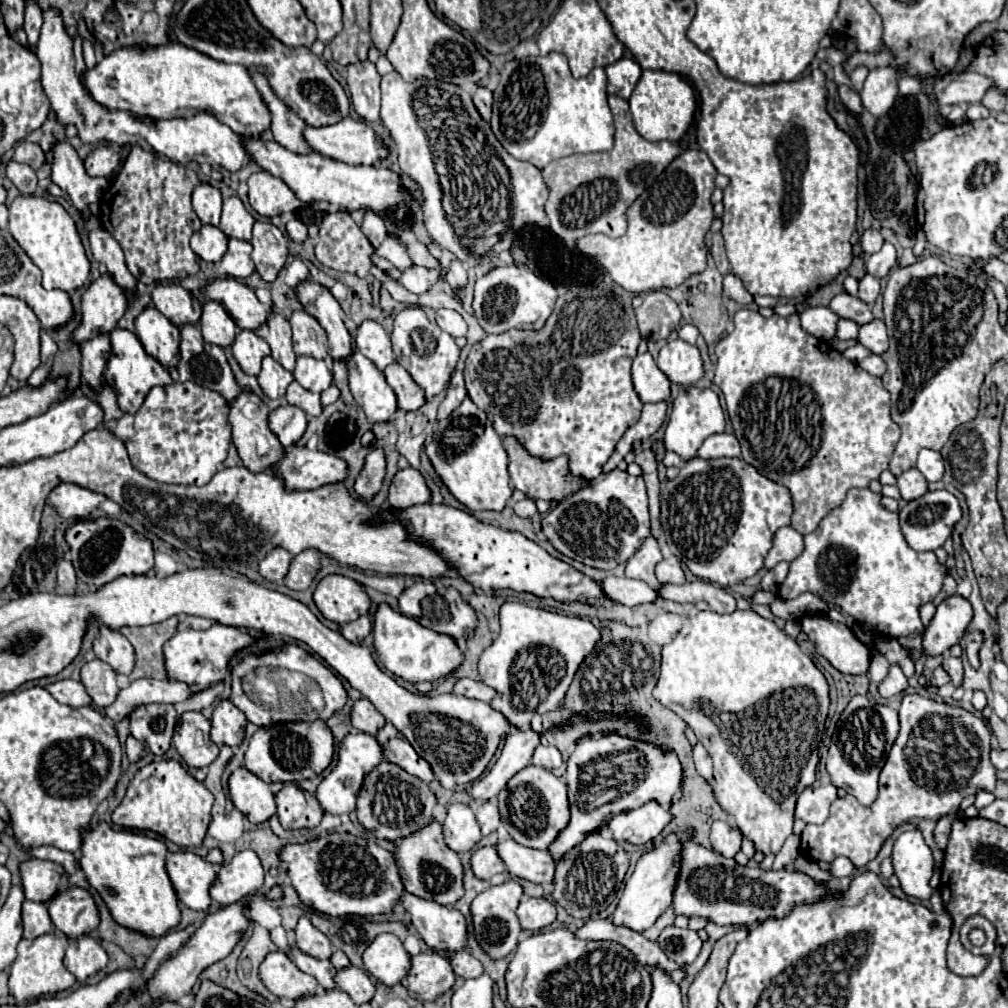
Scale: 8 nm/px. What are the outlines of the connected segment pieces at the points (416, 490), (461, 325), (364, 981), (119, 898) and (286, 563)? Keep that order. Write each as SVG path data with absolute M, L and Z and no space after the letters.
M414 468L400 470L392 478L388 502L394 510L406 510L410 506L430 502L430 490L428 490L422 474Z
M440 308L436 312L436 324L448 332L452 338L458 338L458 336L466 336L466 322L464 318L456 312L456 310L446 310L446 308Z
M346 966L340 968L334 976L336 986L346 992L356 1004L364 1004L370 1002L370 998L374 996L374 982L368 978L368 974L356 966Z
M100 822L84 836L80 866L86 872L88 884L98 890L110 908L112 918L120 926L136 930L148 938L160 938L168 930L176 928L182 918L178 896L174 894L174 886L170 886L170 876L166 874L166 854L168 848L162 840L126 830L116 832L106 822Z
M274 548L262 562L260 562L260 574L270 582L280 582L286 576L286 570L290 568L292 554L284 548Z

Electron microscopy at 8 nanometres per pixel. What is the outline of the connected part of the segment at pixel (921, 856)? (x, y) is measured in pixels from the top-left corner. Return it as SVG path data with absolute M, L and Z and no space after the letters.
M920 830L902 832L898 836L892 850L892 864L904 894L918 900L930 900L930 896L936 892L930 886L934 858Z

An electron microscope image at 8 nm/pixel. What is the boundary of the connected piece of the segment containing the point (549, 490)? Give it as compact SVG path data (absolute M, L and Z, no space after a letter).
M504 438L504 448L506 448L508 456L510 456L510 464L508 464L510 484L514 488L522 490L532 500L560 502L560 500L572 496L574 492L578 492L580 488L590 484L590 482L586 482L586 478L574 478L570 474L570 460L566 458L566 454L562 454L558 458L552 458L550 462L542 462L540 458L534 458L516 438Z

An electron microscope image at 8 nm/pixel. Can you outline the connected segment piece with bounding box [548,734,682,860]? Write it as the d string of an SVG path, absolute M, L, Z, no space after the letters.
M606 734L598 740L584 736L578 740L576 750L566 762L564 780L568 786L572 816L568 828L560 832L548 848L556 860L618 812L634 810L650 800L656 800L664 810L668 810L674 792L682 784L682 766L674 750L664 750L646 740L634 740L620 734Z

